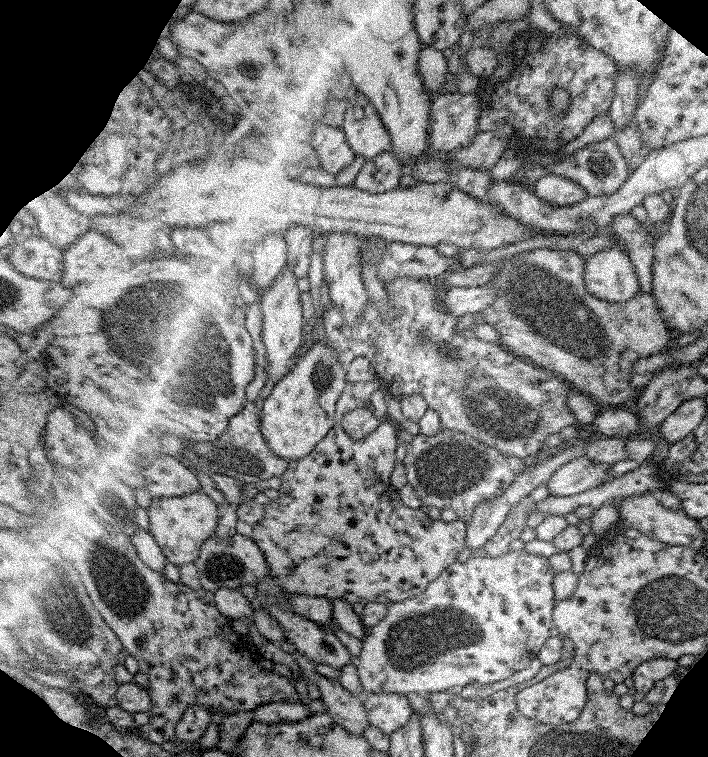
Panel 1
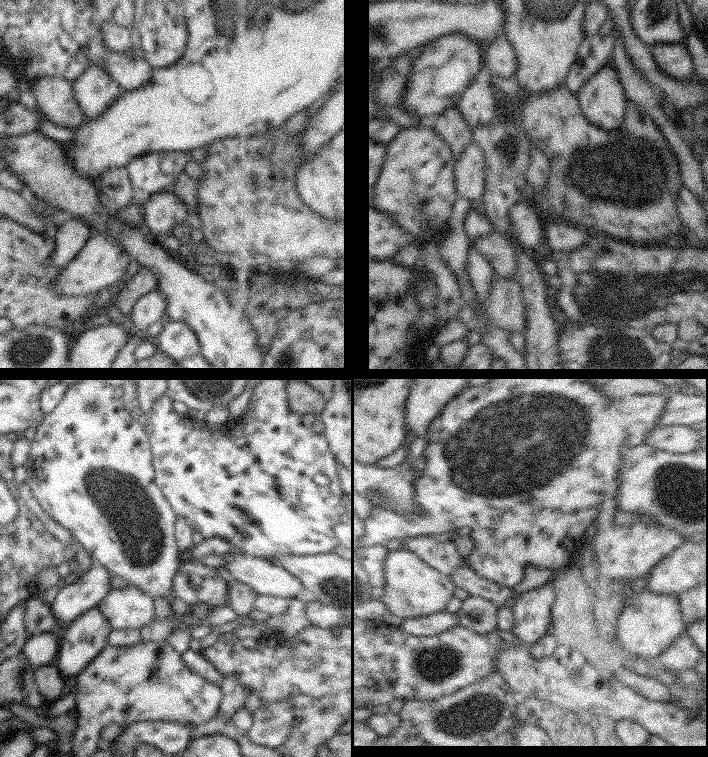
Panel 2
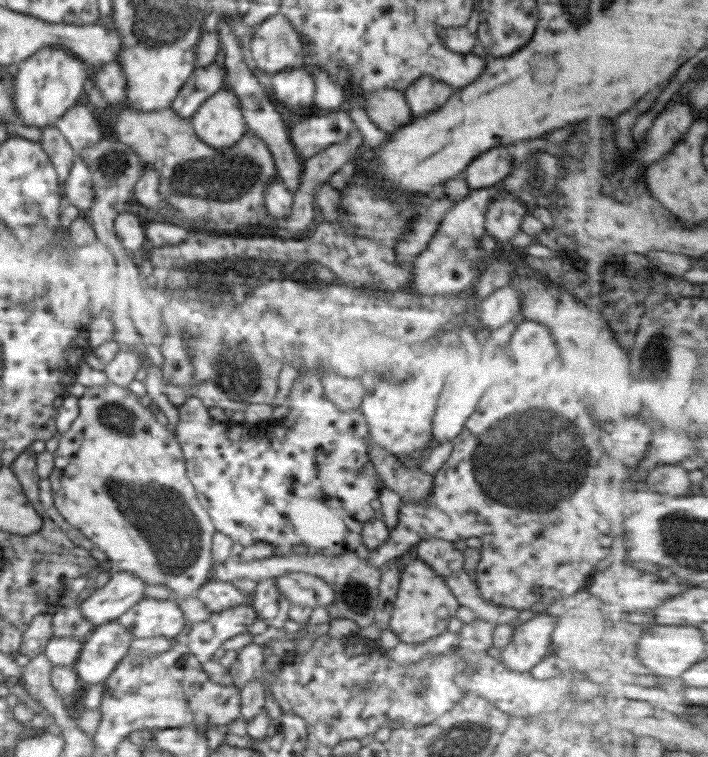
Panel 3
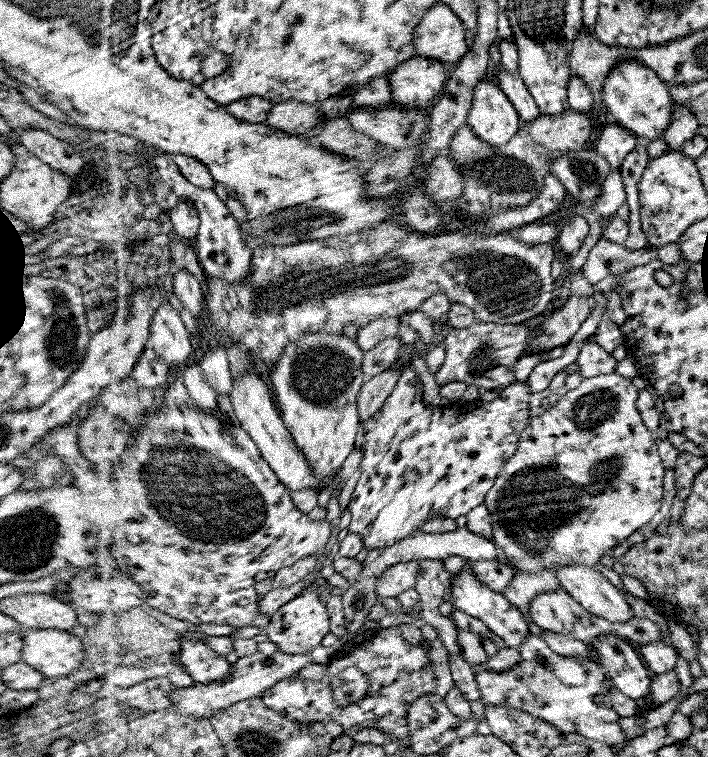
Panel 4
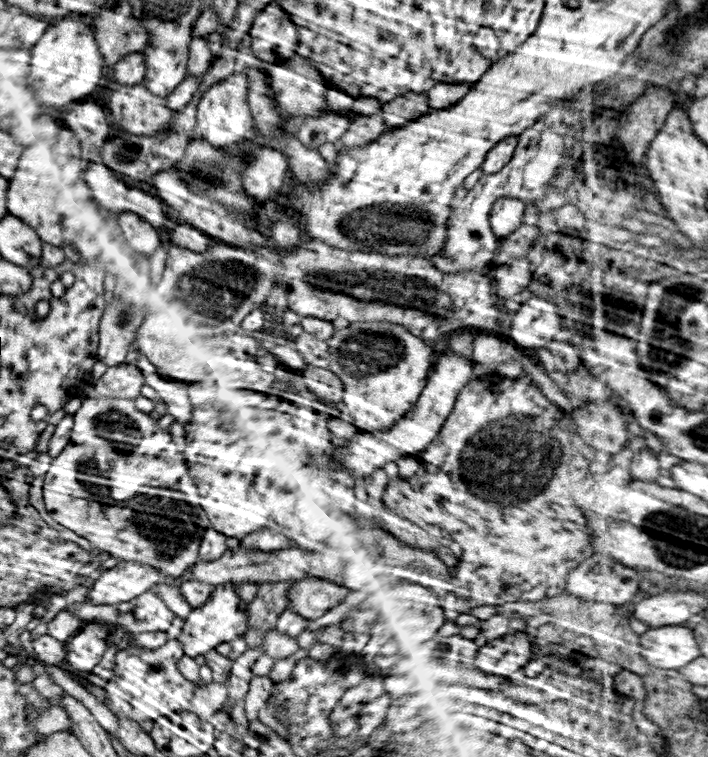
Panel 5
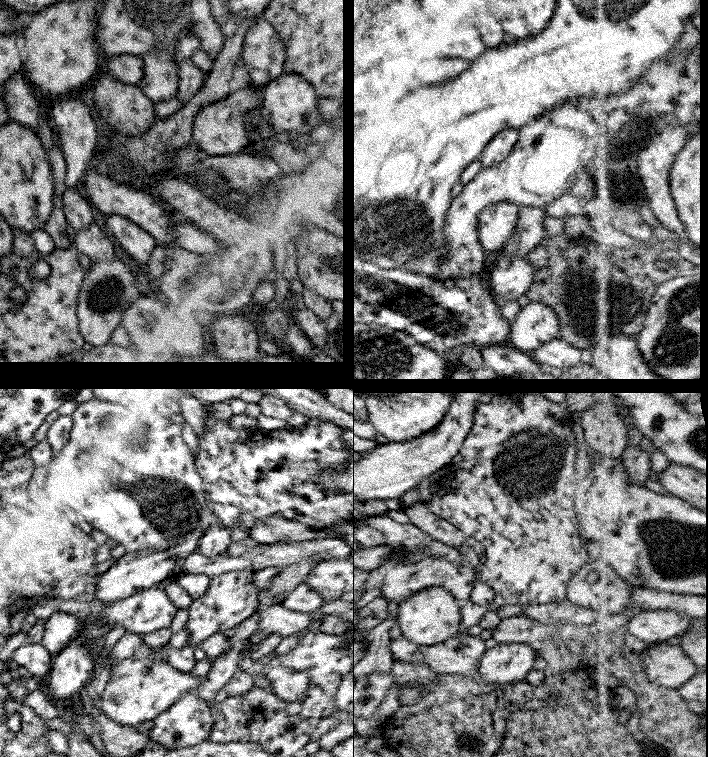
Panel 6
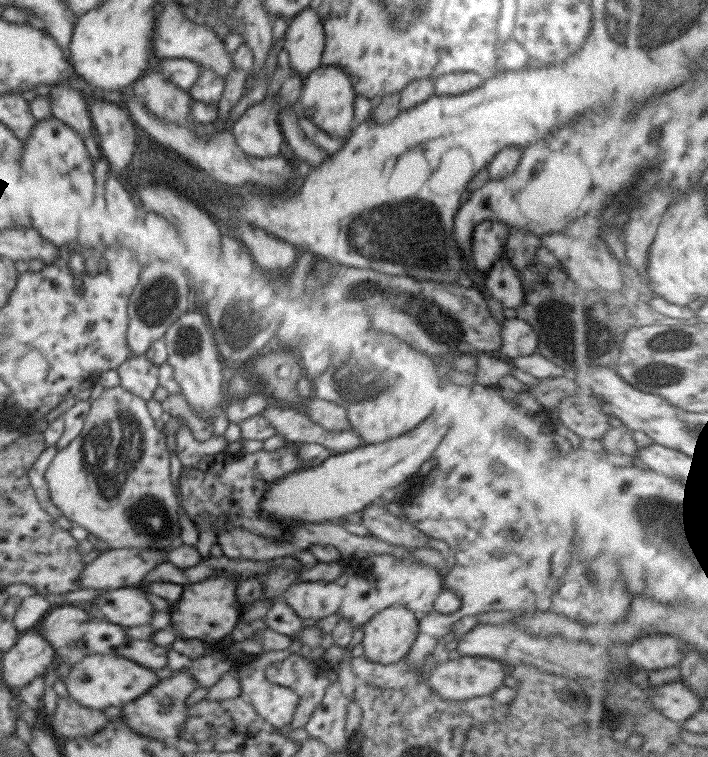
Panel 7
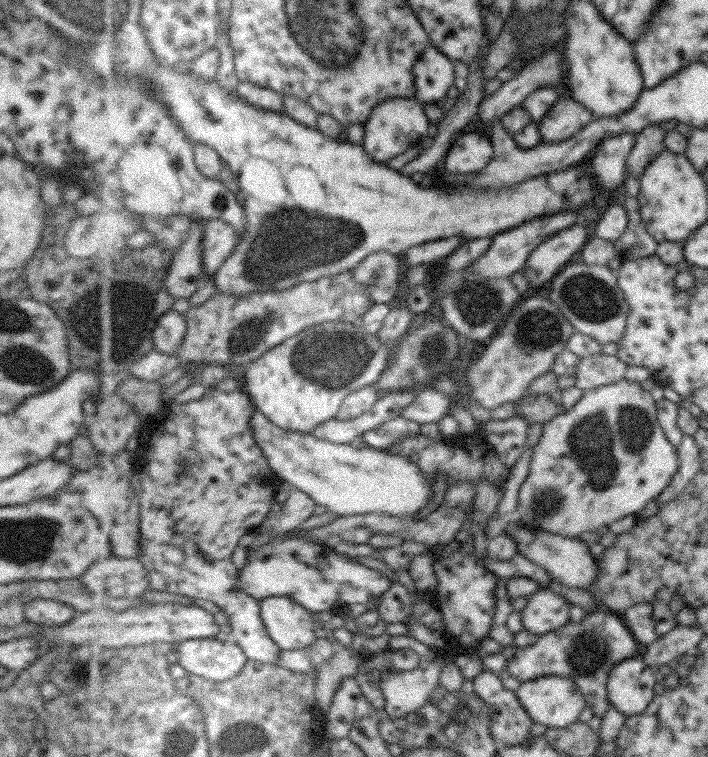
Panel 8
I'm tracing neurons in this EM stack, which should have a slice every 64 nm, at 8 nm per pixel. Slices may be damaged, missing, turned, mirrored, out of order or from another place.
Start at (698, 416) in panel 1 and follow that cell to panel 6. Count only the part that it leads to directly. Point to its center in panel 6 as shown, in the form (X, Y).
(109, 197)

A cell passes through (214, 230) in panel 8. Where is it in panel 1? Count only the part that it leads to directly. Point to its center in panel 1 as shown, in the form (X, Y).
(334, 152)

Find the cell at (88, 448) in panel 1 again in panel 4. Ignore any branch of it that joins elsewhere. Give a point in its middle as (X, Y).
(207, 667)

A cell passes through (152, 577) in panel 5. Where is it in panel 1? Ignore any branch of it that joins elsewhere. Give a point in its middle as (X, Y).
(438, 736)

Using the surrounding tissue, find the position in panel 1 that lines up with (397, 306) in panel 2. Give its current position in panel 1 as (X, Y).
(642, 533)

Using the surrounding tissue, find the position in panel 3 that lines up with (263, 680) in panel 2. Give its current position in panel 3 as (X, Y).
(278, 696)

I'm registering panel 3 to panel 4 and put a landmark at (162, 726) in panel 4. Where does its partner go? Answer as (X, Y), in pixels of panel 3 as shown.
(562, 723)

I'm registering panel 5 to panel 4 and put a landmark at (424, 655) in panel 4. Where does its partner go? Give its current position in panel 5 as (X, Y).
(269, 690)

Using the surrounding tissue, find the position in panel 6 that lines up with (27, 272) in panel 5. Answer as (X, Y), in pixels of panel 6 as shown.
(0, 261)

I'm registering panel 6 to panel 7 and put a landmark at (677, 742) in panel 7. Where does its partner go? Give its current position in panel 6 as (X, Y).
(679, 710)

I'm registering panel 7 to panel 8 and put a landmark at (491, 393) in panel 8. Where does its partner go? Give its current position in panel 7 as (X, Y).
(212, 415)

